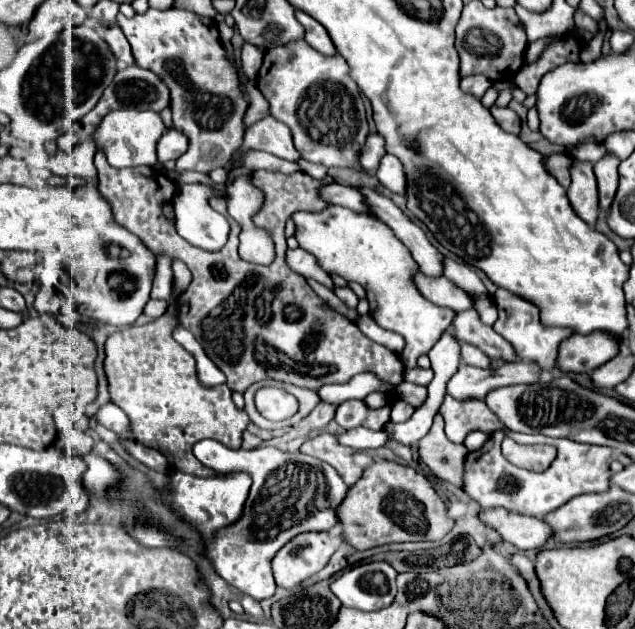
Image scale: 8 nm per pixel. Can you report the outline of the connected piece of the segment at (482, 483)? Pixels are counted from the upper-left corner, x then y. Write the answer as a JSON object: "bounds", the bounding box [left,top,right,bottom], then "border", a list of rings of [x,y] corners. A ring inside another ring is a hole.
{"bounds":[461,428,613,518],"border":[[[499,428],[495,430],[495,434],[489,436],[483,448],[467,456],[461,490],[467,492],[475,502],[479,502],[481,508],[503,506],[517,514],[543,518],[547,512],[563,506],[573,496],[587,494],[587,492],[605,492],[609,488],[611,458],[613,458],[613,450],[607,446],[579,444],[567,438],[547,438],[539,434],[527,436],[527,434],[515,434],[505,428]],[[505,436],[511,436],[515,442],[551,442],[551,446],[557,448],[557,458],[551,462],[551,466],[545,472],[539,472],[539,474],[519,470],[517,466],[507,462],[501,454],[501,440]]]}

